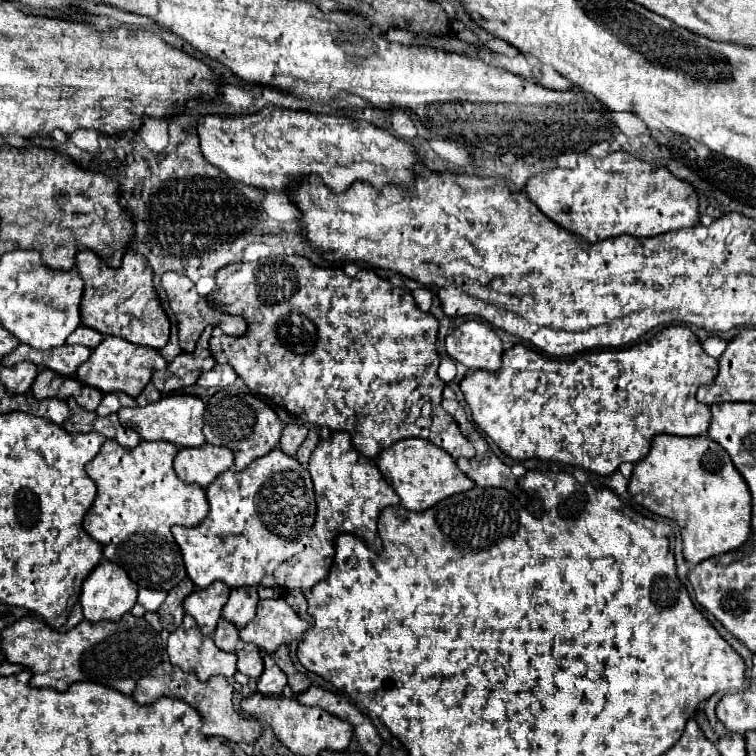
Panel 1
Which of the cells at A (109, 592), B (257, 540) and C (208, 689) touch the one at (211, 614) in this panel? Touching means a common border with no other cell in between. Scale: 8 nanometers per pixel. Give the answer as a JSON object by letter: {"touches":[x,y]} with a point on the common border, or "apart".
{"A":"apart","B":{"touches":[214,582]},"C":"apart"}

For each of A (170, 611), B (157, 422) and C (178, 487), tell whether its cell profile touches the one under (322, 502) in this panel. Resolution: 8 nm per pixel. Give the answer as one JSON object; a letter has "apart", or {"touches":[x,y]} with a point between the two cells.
{"A":"apart","B":"apart","C":"apart"}

